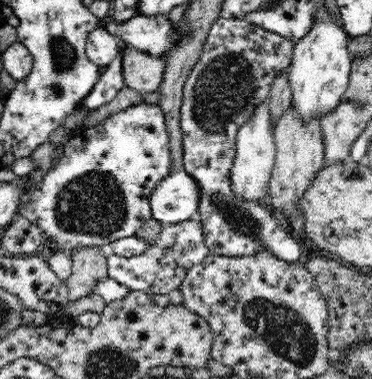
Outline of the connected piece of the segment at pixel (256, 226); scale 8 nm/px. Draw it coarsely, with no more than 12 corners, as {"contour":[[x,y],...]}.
{"contour":[[216,18],[181,106],[185,170],[209,254],[302,247],[236,197],[238,130],[294,40]]}

